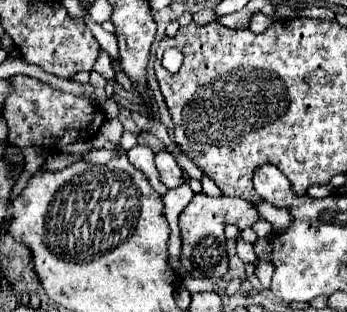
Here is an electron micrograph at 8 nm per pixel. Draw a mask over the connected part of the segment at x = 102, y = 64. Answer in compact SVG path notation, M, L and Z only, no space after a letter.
M100 48L98 55L99 56L97 57L97 60L93 66L93 70L103 75L107 80L115 80L115 72L112 67L111 57L109 54Z

